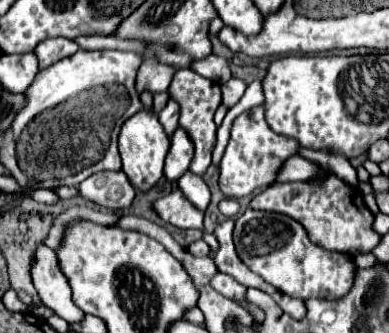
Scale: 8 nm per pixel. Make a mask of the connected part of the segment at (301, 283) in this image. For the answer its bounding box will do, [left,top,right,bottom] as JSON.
[234,208,356,300]

